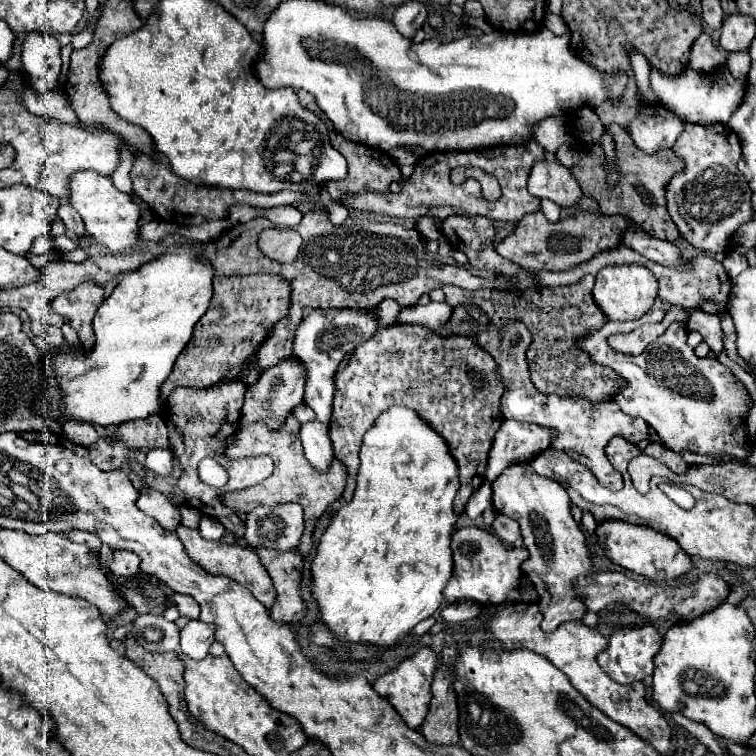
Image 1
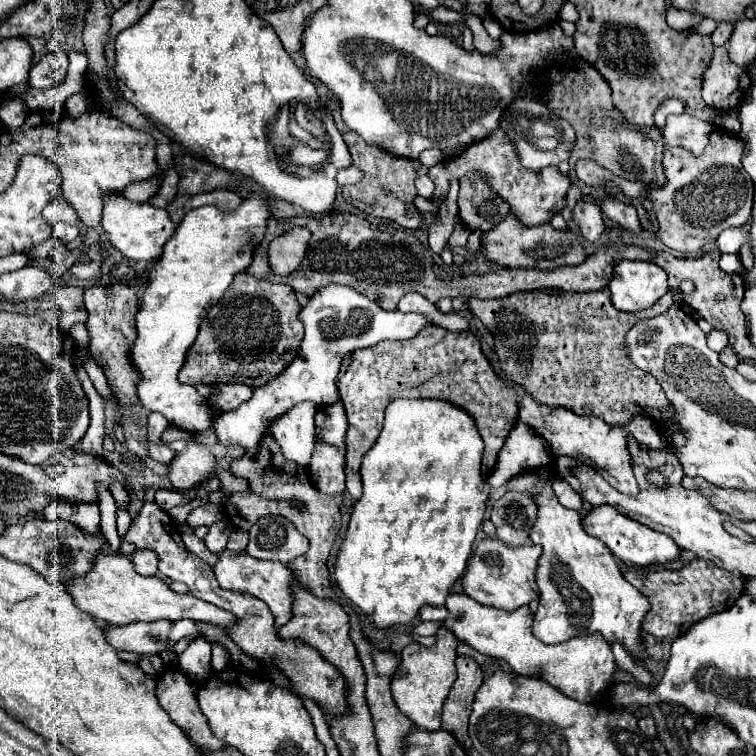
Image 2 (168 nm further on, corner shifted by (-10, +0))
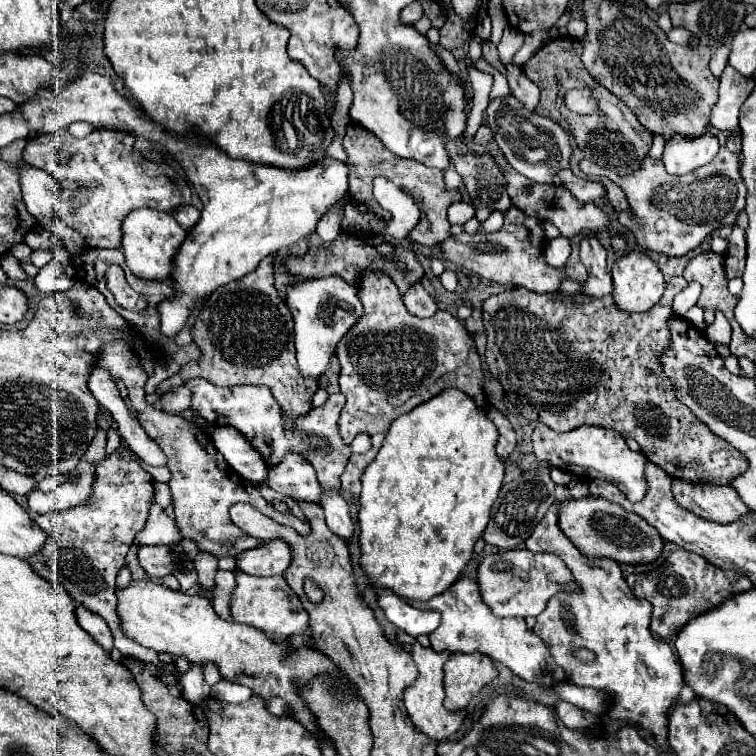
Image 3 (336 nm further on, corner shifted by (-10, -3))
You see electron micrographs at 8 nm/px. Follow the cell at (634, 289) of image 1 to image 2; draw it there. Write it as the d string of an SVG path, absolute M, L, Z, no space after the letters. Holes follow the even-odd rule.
M623 260L615 266L609 282L611 300L623 312L651 308L667 290L667 274L651 262Z

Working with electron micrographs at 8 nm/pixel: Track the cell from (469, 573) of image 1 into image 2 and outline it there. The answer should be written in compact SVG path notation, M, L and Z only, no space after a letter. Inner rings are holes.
M487 538L475 546L467 572L463 576L463 590L467 596L471 596L479 604L493 606L499 610L513 612L521 606L527 606L531 600L539 598L535 572L537 572L537 560L541 554L543 554L543 548L535 544L511 548L503 544L501 540Z

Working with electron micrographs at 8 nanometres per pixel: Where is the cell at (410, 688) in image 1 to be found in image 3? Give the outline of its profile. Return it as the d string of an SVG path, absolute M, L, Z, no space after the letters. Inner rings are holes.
M419 643L407 645L407 651L413 657L413 661L417 663L419 677L403 691L405 709L419 731L423 731L425 735L429 735L435 741L445 741L449 735L453 735L461 727L463 717L465 717L463 711L451 713L443 707L443 677L445 677L443 665L451 657L451 651L433 651L431 647L421 647Z

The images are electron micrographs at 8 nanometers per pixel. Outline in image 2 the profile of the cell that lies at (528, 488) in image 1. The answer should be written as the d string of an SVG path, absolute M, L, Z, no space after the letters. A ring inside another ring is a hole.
M527 472L511 480L509 490L531 490L537 498L539 516L529 534L533 544L543 546L539 560L539 610L533 618L533 634L545 644L565 642L573 636L599 632L607 644L619 642L635 658L645 660L641 638L641 622L649 612L649 600L637 592L621 574L611 550L595 536L583 532L581 516L559 504L551 482L539 486L535 472Z

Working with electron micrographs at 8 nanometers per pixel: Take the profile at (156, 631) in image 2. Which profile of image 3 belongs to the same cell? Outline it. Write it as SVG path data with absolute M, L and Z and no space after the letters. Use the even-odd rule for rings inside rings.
M79 605L77 611L77 621L79 625L105 649L105 651L111 651L113 649L113 635L111 635L111 629L107 625L107 621L101 619L101 615L95 615L93 611L89 611L87 607Z

